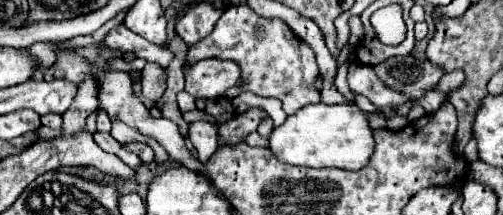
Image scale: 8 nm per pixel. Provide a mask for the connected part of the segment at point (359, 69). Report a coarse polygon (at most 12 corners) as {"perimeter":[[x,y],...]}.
{"perimeter":[[350,64],[348,86],[378,108],[408,102],[386,88],[374,70]]}

